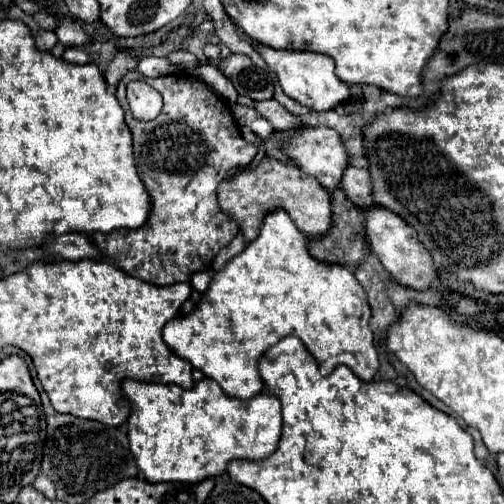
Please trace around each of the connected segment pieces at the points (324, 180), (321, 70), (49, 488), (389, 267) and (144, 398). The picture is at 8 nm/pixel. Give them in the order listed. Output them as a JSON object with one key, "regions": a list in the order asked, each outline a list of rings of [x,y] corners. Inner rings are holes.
{"regions":[[[[303,126],[301,130],[295,130],[291,144],[285,148],[285,154],[291,156],[305,174],[317,178],[327,190],[335,190],[339,186],[343,178],[343,170],[347,170],[349,166],[349,152],[343,146],[339,132],[325,126],[319,126],[319,128]]],[[[259,44],[257,50],[265,58],[267,66],[277,74],[283,92],[289,98],[297,100],[301,106],[307,106],[313,112],[325,112],[325,110],[333,110],[335,106],[343,104],[351,98],[349,86],[335,76],[333,58],[329,58],[325,54],[317,54],[317,52],[275,50],[275,48],[269,48],[269,46],[263,46],[263,44]]],[[[39,474],[37,480],[33,482],[33,486],[35,486],[41,494],[45,494],[49,500],[55,500],[55,484],[53,484],[45,474]]],[[[375,206],[367,210],[367,242],[371,246],[371,252],[381,260],[385,270],[401,284],[413,290],[427,290],[435,278],[439,278],[439,272],[433,264],[433,258],[429,250],[419,242],[415,230],[403,222],[395,212]]],[[[205,378],[191,390],[185,390],[177,384],[147,384],[137,380],[123,380],[123,394],[125,400],[121,400],[121,404],[131,404],[131,414],[127,420],[131,452],[147,482],[195,484],[203,478],[217,478],[227,472],[227,464],[231,460],[263,460],[271,456],[281,438],[281,402],[277,396],[269,396],[265,392],[251,400],[239,400],[227,396],[215,380]]]]}

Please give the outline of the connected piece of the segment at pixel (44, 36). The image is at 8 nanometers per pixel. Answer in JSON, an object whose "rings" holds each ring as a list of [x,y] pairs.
{"rings":[[[39,30],[35,36],[35,44],[39,50],[51,50],[57,44],[57,36],[51,30]]]}

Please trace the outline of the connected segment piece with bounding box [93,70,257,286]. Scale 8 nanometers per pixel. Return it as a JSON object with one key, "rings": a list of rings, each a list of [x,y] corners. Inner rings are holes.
{"rings":[[[131,70],[121,78],[117,86],[117,100],[123,106],[125,122],[129,130],[133,132],[135,162],[145,186],[151,192],[153,212],[143,228],[137,228],[137,230],[121,228],[107,234],[95,234],[93,240],[105,258],[109,258],[121,270],[125,270],[127,274],[139,280],[151,282],[155,286],[171,286],[175,282],[187,282],[187,274],[191,280],[195,272],[209,270],[213,264],[213,258],[217,256],[217,250],[225,248],[239,232],[237,222],[229,214],[225,214],[217,202],[217,186],[225,178],[231,178],[239,168],[245,168],[255,158],[257,148],[255,144],[243,140],[233,120],[229,104],[221,100],[213,90],[209,90],[209,86],[201,78],[195,78],[189,74],[169,74],[159,78],[147,78],[141,72]],[[131,80],[143,80],[151,84],[155,90],[159,90],[159,94],[163,94],[163,110],[157,116],[157,120],[141,122],[133,118],[125,98],[125,88]]]}

